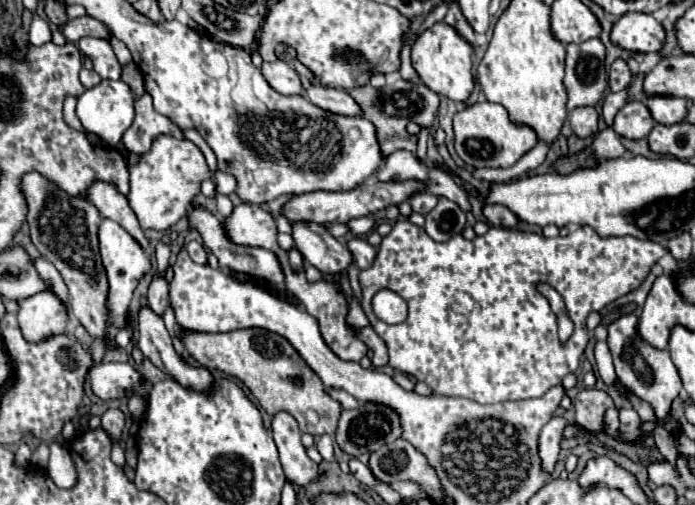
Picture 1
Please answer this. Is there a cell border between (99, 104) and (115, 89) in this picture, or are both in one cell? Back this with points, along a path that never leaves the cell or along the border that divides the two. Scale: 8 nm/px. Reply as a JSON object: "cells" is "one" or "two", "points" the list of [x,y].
{"cells":"one","points":[[113,97]]}

